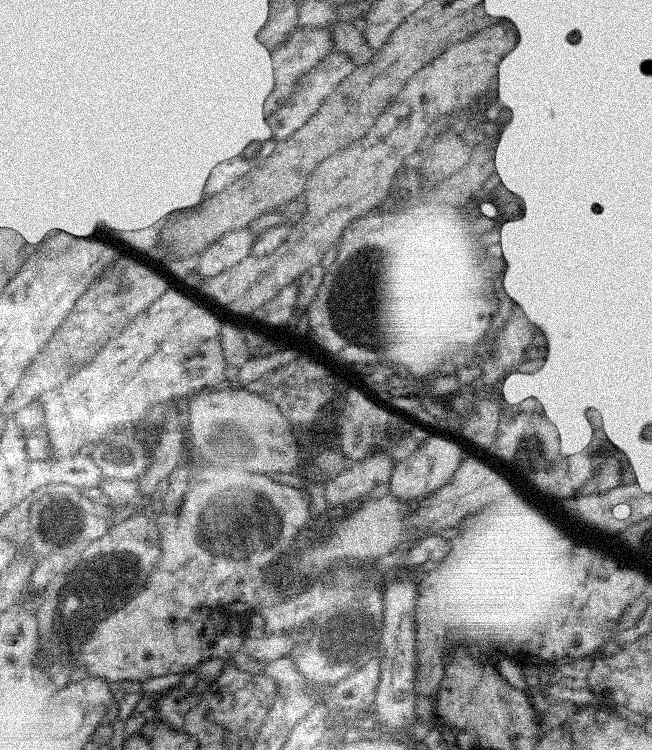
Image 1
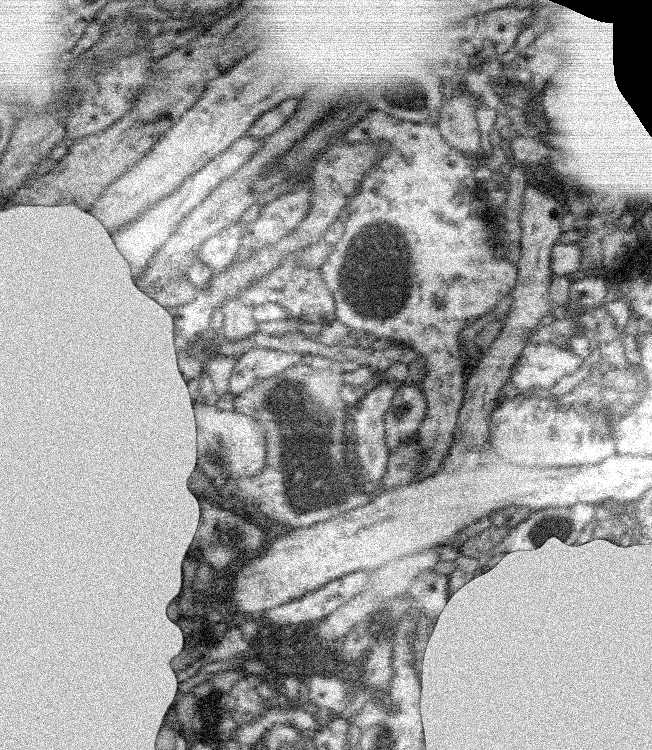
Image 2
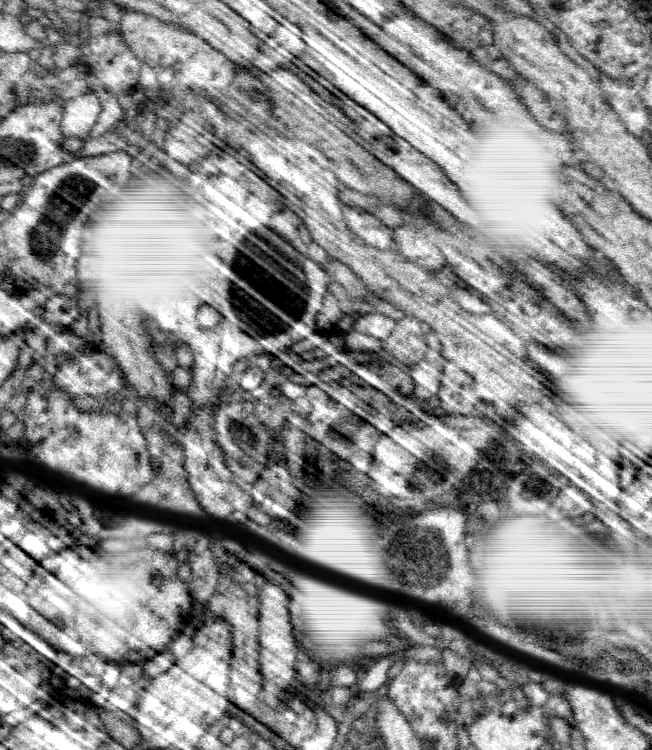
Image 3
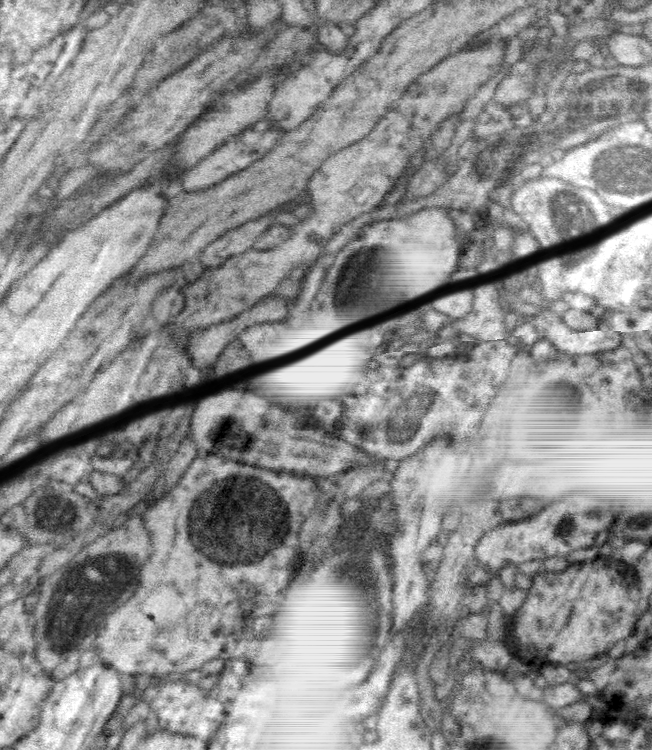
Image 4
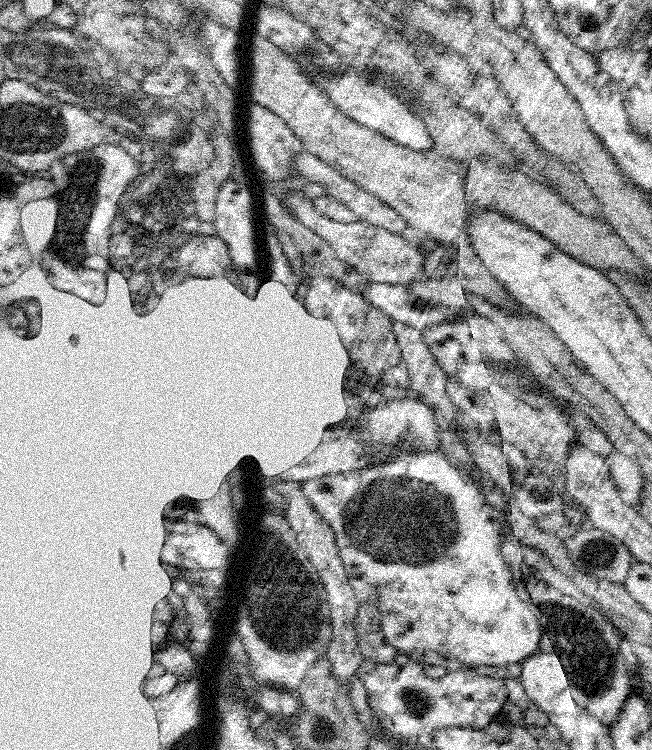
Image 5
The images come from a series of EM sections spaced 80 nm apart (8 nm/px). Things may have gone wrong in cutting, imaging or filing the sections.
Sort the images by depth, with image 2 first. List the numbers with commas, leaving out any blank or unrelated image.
2, 3, 1, 4, 5

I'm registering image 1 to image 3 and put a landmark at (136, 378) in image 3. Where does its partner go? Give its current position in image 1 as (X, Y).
(496, 382)

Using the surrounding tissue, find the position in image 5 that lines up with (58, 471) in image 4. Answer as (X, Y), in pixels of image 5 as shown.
(588, 513)

